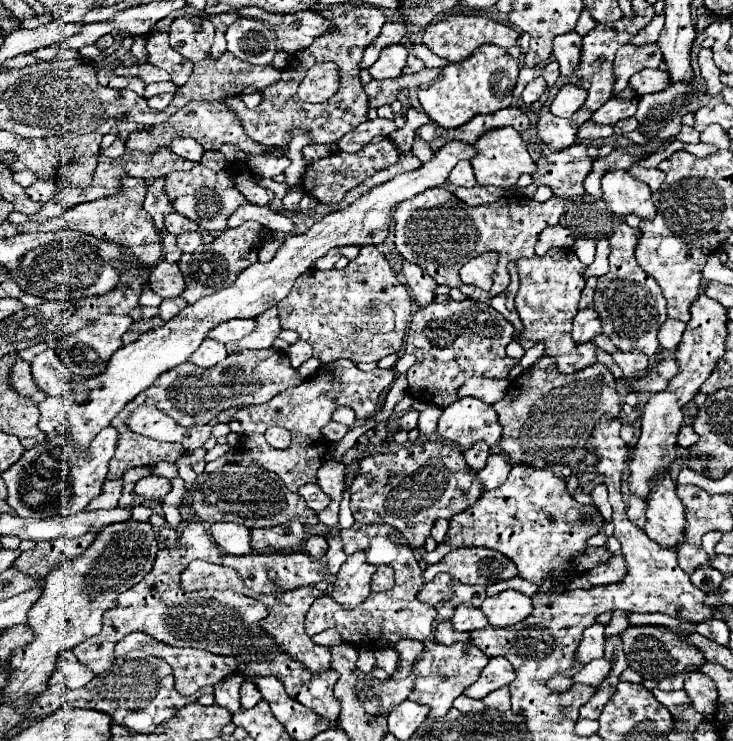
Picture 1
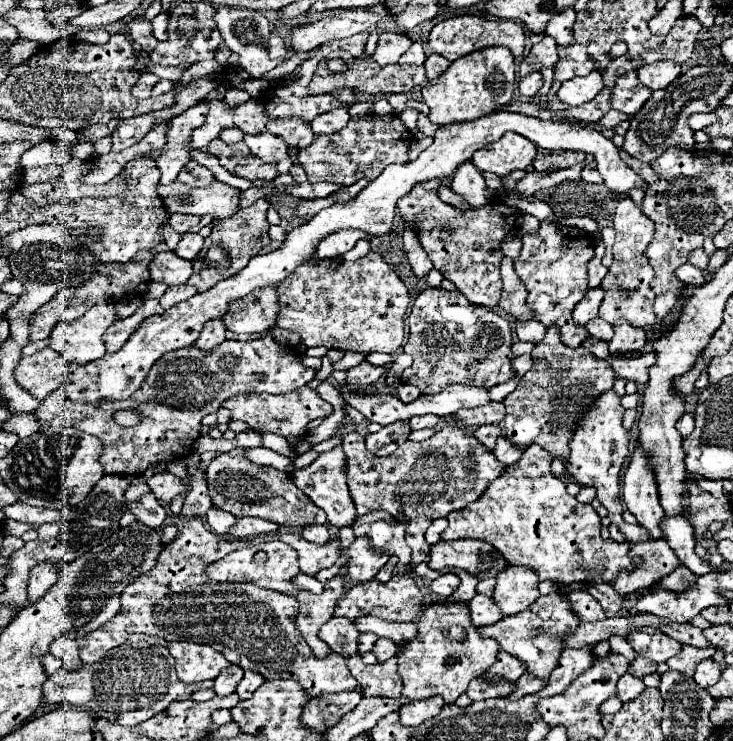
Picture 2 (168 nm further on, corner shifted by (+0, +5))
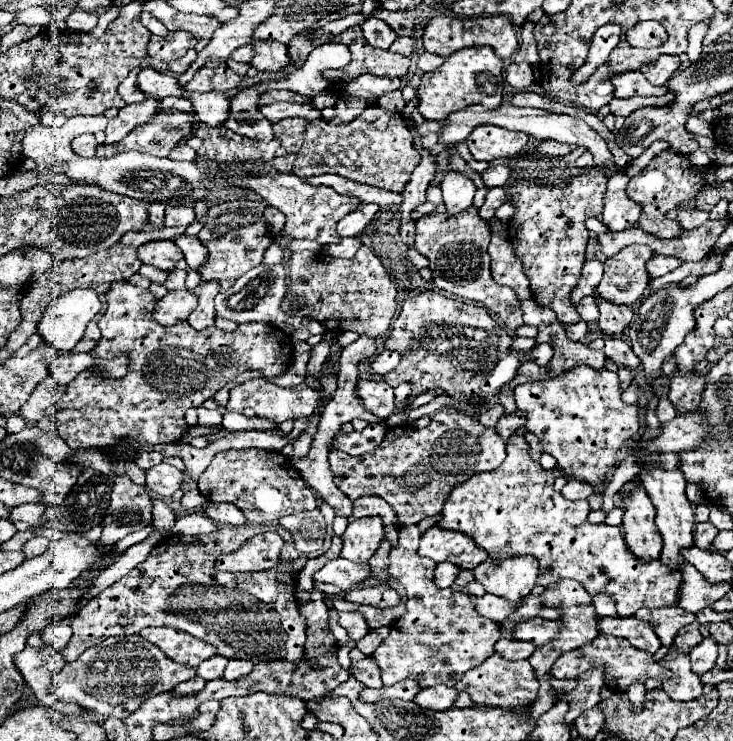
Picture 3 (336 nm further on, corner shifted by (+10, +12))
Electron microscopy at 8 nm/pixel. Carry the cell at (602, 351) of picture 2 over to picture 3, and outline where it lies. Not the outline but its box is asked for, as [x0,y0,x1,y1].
[566,320,590,340]

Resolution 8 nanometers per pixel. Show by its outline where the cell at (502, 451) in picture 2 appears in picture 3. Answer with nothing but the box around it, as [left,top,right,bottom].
[496,412,524,442]

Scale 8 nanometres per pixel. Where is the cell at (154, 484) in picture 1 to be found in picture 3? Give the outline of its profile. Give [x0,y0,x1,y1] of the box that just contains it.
[146,462,182,498]

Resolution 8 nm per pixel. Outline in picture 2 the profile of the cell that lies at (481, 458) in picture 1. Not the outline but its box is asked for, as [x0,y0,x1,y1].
[474,425,502,449]

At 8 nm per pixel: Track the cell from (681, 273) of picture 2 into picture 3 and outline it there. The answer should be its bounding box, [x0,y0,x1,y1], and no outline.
[646,254,682,278]

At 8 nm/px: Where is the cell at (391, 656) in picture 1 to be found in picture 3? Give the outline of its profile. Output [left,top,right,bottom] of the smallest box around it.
[358,628,390,656]

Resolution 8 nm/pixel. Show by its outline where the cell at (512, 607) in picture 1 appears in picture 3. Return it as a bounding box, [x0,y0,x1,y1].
[472,556,538,602]

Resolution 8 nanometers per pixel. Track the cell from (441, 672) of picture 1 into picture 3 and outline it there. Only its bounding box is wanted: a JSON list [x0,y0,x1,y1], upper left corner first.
[372,526,500,688]

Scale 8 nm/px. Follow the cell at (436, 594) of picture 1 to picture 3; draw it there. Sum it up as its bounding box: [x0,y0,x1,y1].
[434,562,458,588]

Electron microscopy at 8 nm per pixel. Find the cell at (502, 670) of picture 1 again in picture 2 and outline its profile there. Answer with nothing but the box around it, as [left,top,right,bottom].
[484,651,526,681]

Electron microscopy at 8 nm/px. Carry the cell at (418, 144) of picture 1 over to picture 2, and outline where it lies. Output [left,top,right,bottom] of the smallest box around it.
[398,109,420,135]

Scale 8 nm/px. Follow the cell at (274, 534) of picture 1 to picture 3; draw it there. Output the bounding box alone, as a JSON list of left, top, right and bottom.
[206,502,248,526]

